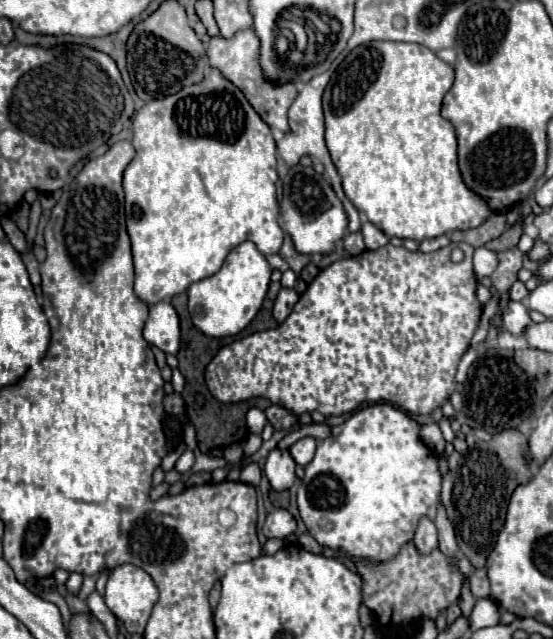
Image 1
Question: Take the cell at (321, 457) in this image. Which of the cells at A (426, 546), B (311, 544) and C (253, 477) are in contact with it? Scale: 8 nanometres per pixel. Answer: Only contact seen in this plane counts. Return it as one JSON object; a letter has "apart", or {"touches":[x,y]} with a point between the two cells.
{"A":{"touches":[418,524]},"B":{"touches":[315,539]},"C":"apart"}

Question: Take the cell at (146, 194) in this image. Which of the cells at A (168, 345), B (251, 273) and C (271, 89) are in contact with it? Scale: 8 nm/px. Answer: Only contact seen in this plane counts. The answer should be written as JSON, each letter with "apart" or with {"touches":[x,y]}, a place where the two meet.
{"A":{"touches":[158,302]},"B":{"touches":[225,259]},"C":{"touches":[244,95]}}

